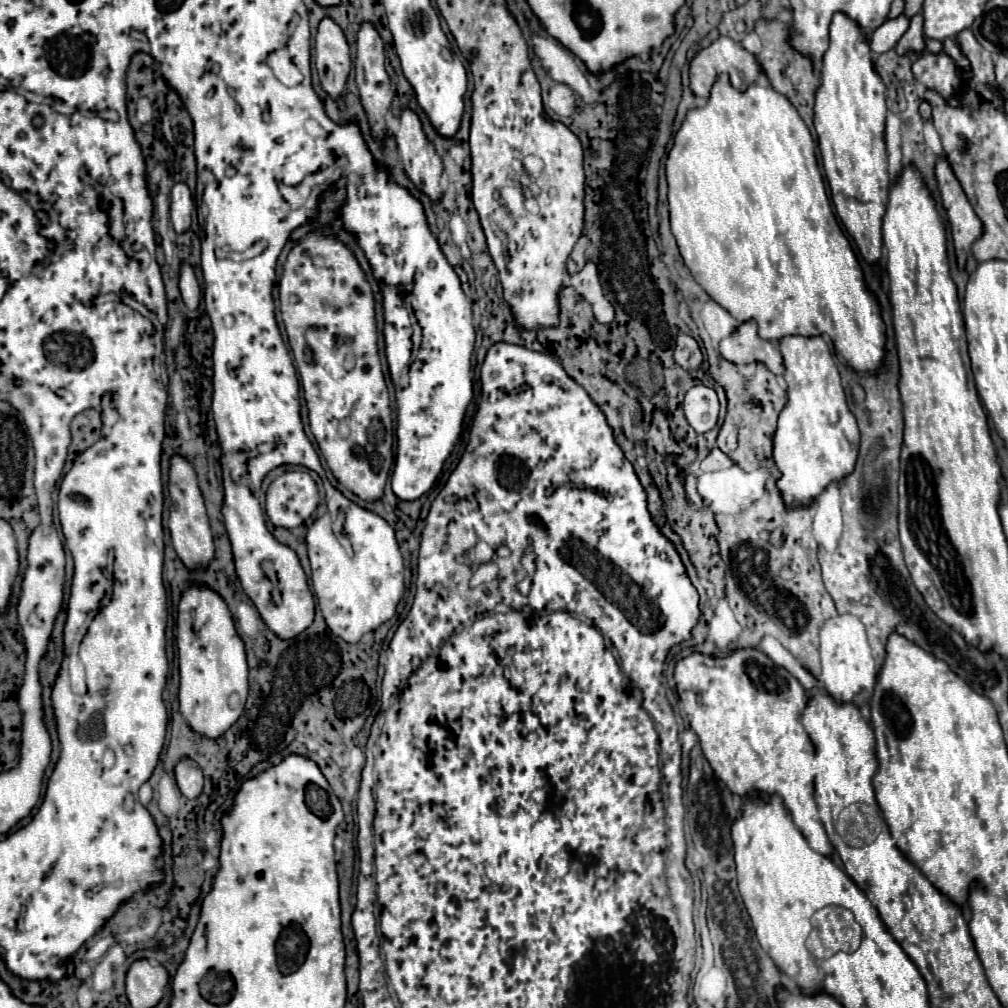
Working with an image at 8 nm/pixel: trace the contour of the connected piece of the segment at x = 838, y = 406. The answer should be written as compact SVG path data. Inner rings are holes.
M786 336L780 340L780 352L786 368L788 402L778 414L774 432L772 458L780 470L776 486L786 506L808 504L820 496L828 484L852 474L858 458L860 432L854 414L848 410L840 374L822 336Z

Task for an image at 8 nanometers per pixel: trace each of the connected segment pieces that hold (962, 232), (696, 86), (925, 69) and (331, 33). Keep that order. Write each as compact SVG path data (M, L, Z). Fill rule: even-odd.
M938 158L934 174L936 174L936 182L938 182L938 192L942 196L942 206L948 214L954 250L956 250L956 258L958 258L958 268L964 270L966 256L968 256L972 244L982 236L982 222L978 220L972 204L968 202L960 182L954 176L946 158Z
M720 36L720 38L718 38L716 42L712 42L708 48L704 48L702 52L698 52L696 58L692 60L692 64L690 64L690 88L692 88L692 92L694 92L696 96L708 100L710 88L712 88L712 84L716 82L716 78L718 78L720 74L728 74L728 76L730 76L730 84L732 84L736 90L744 92L748 86L752 86L752 84L758 80L760 72L762 72L762 68L760 68L760 64L756 62L756 56L754 56L754 54L750 54L748 50L744 50L744 48L742 48L738 42L734 42L732 38Z
M922 54L912 64L912 74L918 84L938 92L942 98L956 94L960 86L960 72L956 62L948 54Z
M322 18L316 34L316 68L322 88L338 98L350 72L350 52L342 28L332 18Z

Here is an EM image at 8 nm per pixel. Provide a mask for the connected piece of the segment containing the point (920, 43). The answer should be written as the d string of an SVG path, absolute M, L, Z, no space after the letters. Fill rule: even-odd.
M916 14L910 20L910 28L906 30L906 34L898 40L896 52L904 56L904 54L910 54L910 52L922 54L924 50L926 50L926 44L924 44L924 38L922 38L922 16Z

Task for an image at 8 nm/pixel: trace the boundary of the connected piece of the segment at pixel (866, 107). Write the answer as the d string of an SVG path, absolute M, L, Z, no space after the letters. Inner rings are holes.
M836 12L832 18L830 46L824 52L820 74L820 88L814 96L814 128L830 196L862 256L874 264L882 256L882 218L890 192L884 144L886 86L874 72L866 32L842 12Z

